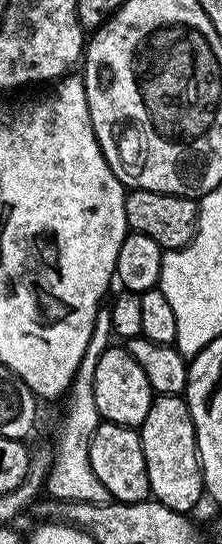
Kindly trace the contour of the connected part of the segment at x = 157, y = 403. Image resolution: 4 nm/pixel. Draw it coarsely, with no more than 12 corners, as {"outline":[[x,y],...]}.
{"outline":[[155,395],[138,428],[151,495],[191,513],[204,498],[183,395]]}

